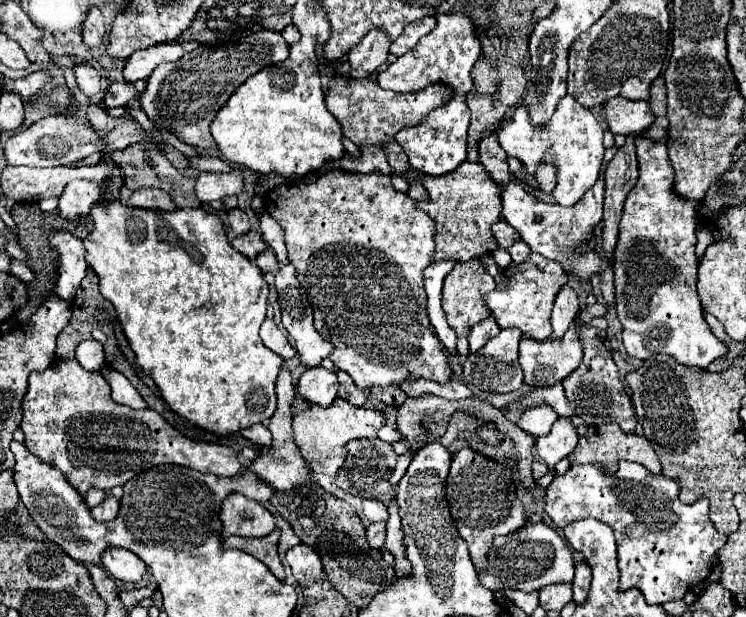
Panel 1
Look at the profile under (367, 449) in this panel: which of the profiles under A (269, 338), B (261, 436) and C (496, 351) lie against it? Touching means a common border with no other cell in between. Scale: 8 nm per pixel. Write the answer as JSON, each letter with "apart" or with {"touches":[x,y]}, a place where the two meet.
{"A":"apart","B":"apart","C":"apart"}

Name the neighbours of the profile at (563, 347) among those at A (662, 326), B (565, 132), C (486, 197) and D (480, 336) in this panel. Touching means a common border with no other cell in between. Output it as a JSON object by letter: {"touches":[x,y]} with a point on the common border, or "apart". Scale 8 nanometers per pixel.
{"A":"apart","B":"apart","C":"apart","D":"apart"}

